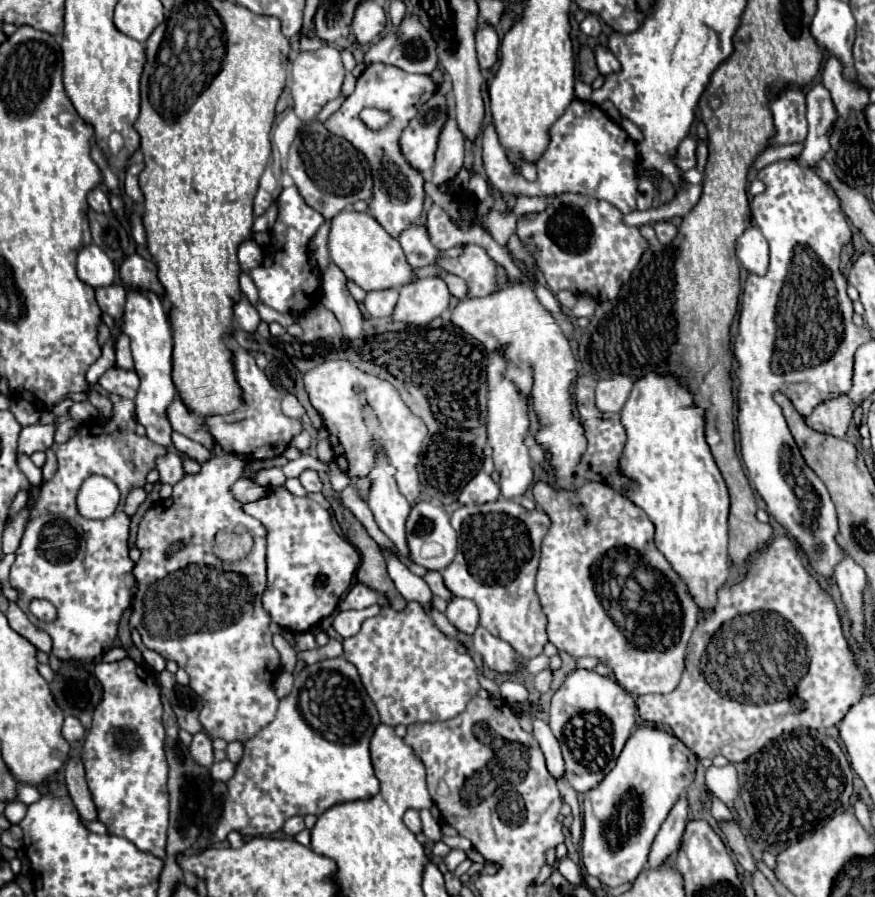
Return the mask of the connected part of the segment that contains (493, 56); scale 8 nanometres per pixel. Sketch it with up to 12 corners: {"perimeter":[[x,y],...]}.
{"perimeter":[[494,28],[476,30],[476,50],[482,70],[498,62]]}

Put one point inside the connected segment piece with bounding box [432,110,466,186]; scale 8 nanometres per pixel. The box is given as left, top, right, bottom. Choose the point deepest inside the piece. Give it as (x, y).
(450, 154)

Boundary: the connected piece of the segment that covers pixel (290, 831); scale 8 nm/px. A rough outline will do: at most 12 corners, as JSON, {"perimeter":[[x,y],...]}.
{"perimeter":[[300,816],[286,820],[284,834],[296,836],[302,832],[304,820]]}

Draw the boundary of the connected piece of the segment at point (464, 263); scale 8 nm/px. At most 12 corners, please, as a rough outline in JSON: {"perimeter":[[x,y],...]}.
{"perimeter":[[478,244],[434,268],[468,284],[464,298],[500,290],[500,266]]}

